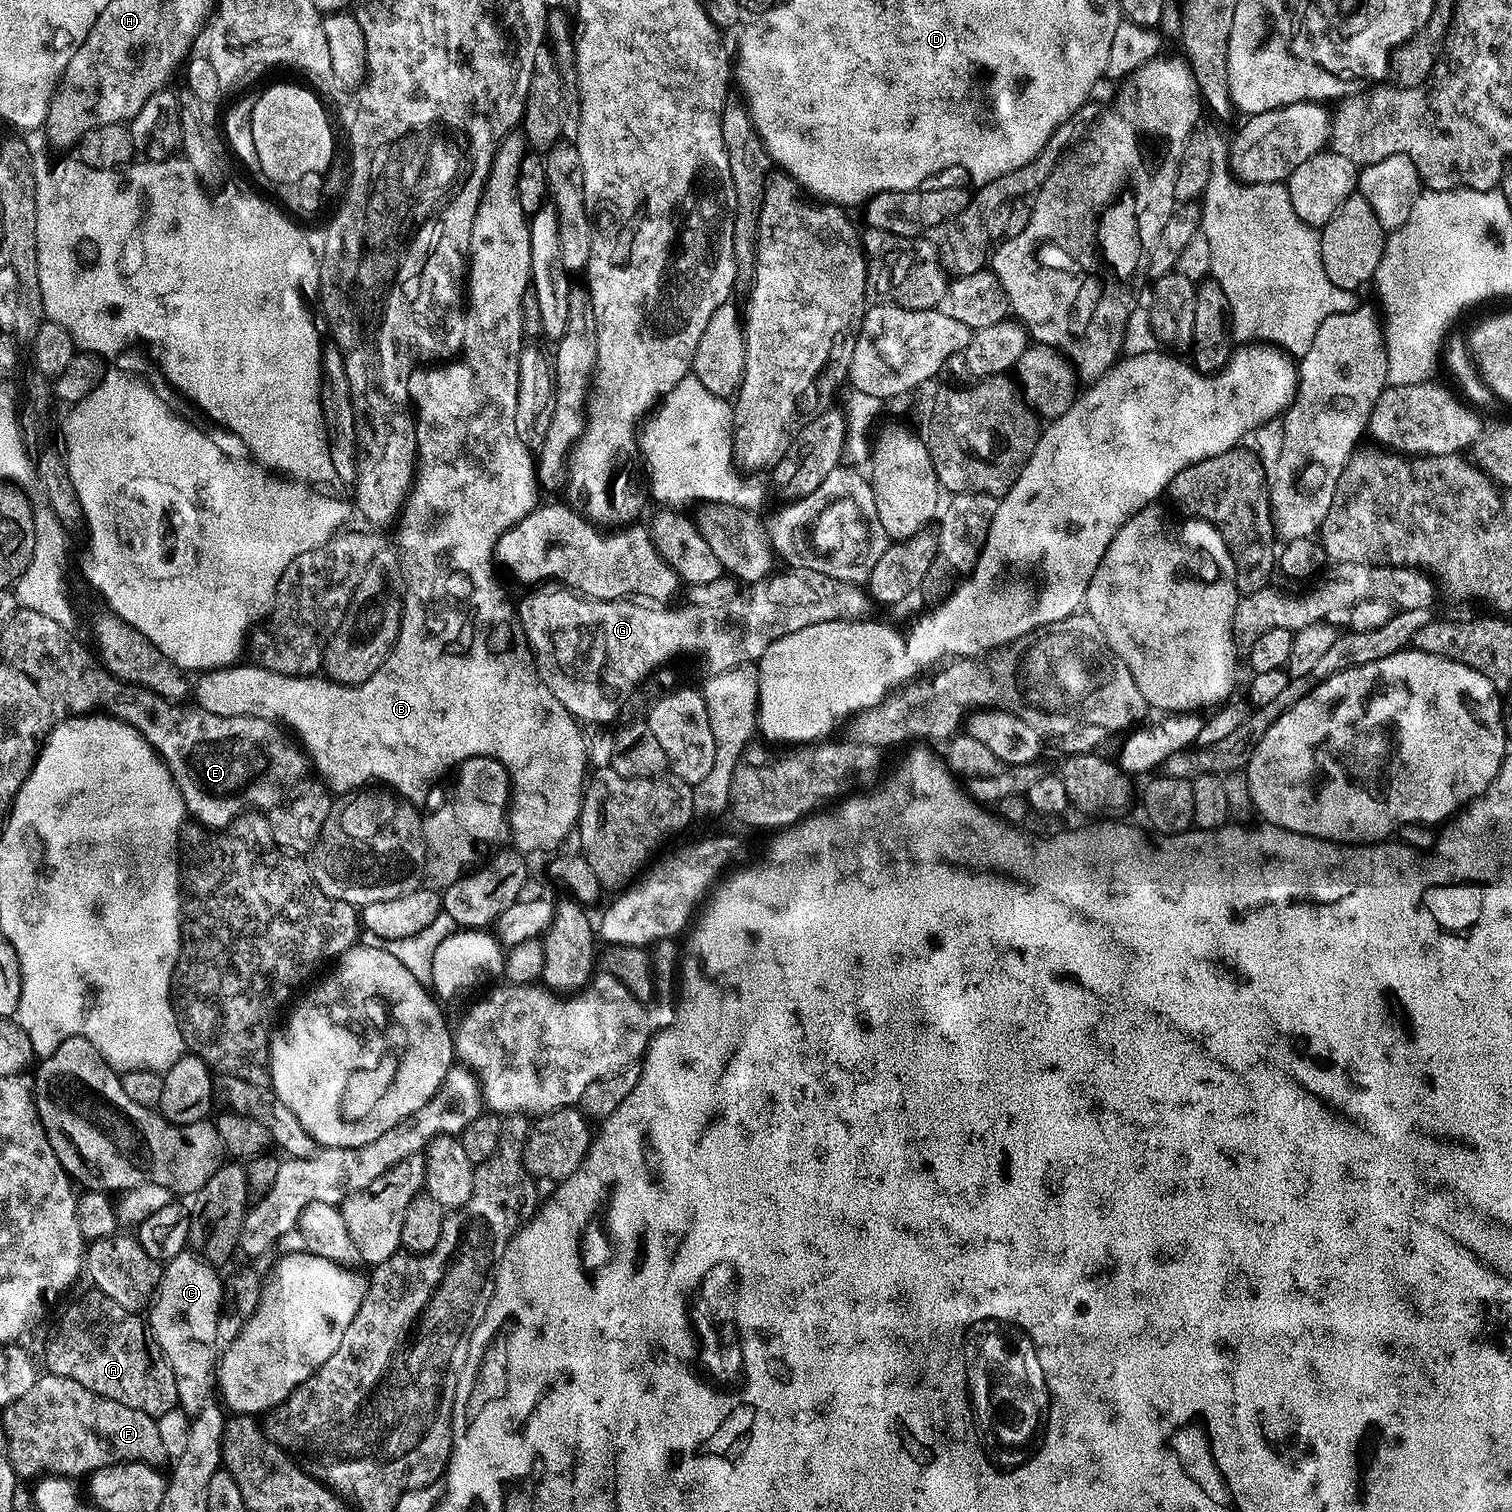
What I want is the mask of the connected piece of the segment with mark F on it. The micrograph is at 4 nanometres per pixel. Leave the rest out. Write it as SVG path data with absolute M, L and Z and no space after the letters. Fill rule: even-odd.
M51 1374L37 1375L34 1386L18 1398L9 1408L3 1409L4 1424L2 1430L6 1434L8 1461L16 1471L17 1477L32 1476L40 1478L45 1474L63 1474L69 1478L87 1477L108 1464L129 1464L140 1460L144 1464L163 1465L166 1455L155 1416L148 1416L142 1410L130 1410L130 1406L122 1406L122 1402L114 1402L102 1394L94 1394L94 1390L86 1390L74 1378L62 1378Z

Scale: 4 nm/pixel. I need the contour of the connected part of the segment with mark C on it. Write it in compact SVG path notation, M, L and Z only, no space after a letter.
M195 1251L179 1252L163 1265L158 1291L146 1312L151 1339L174 1374L179 1407L188 1414L202 1410L210 1403L208 1395L214 1392L214 1371L218 1366L216 1327L222 1303L222 1276L220 1280L216 1272L219 1271Z

